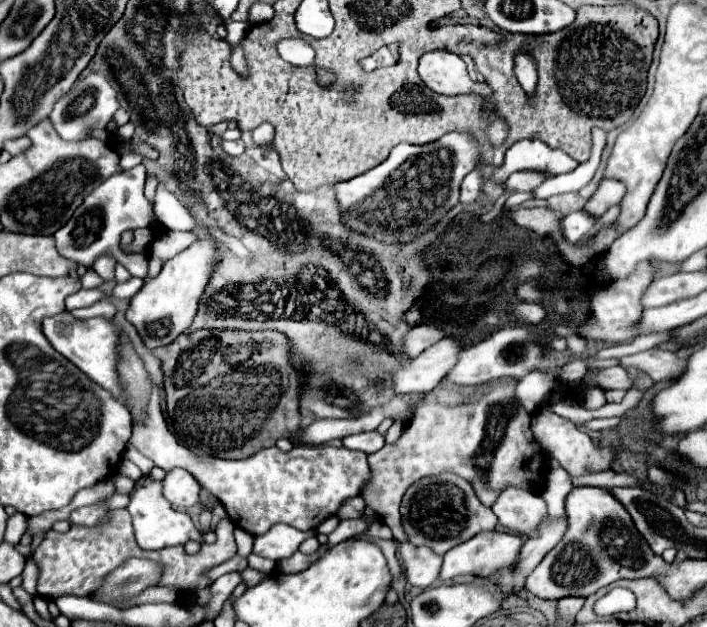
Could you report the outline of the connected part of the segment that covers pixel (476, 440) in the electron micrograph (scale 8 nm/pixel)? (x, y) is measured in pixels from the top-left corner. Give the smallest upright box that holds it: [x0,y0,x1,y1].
[362,379,544,541]

